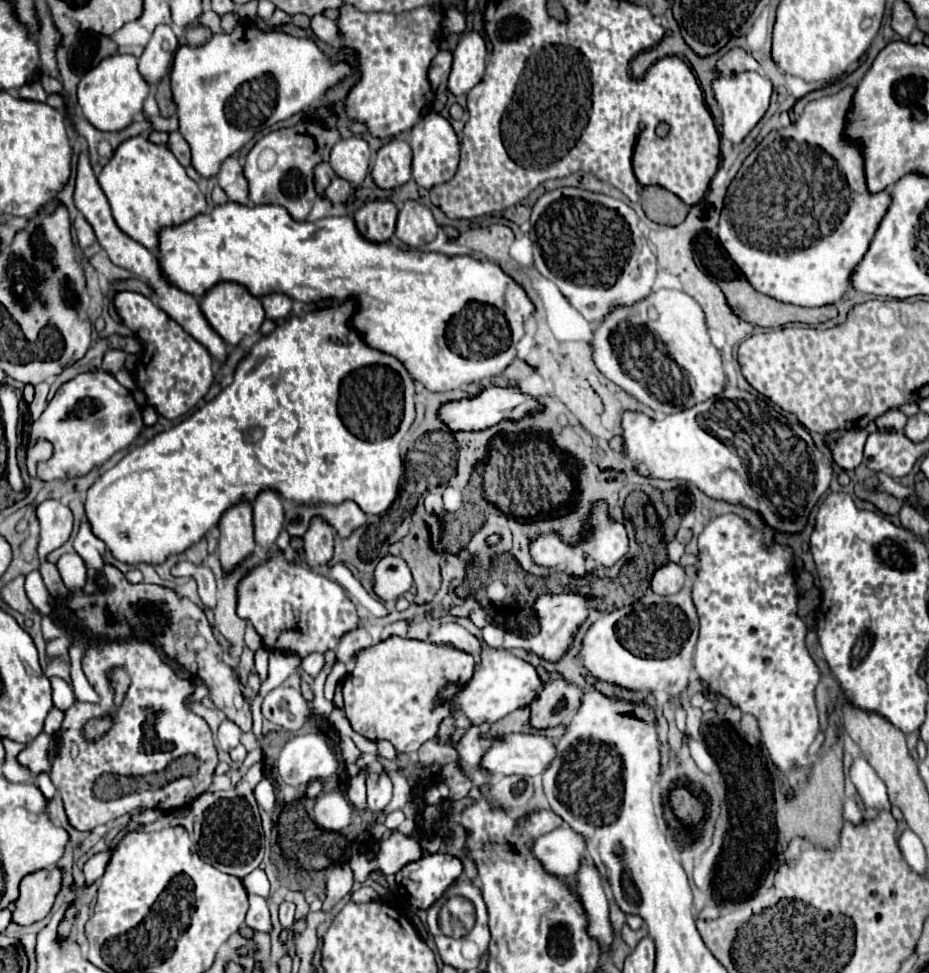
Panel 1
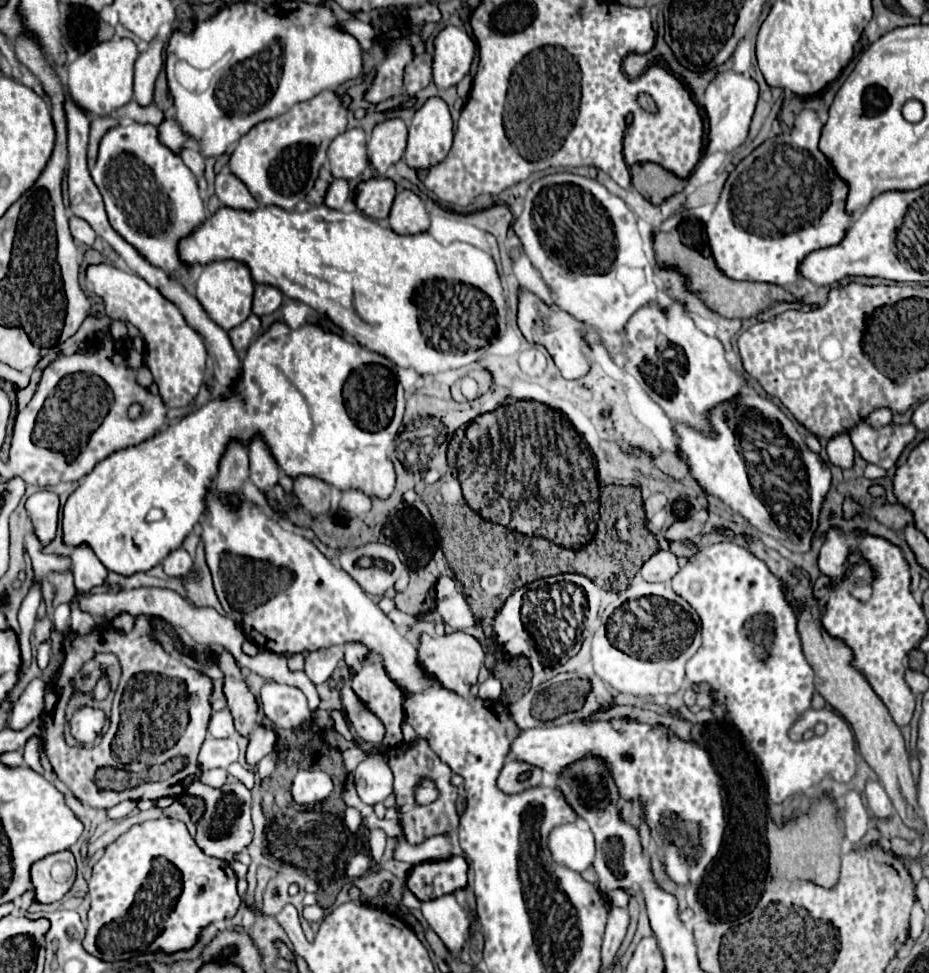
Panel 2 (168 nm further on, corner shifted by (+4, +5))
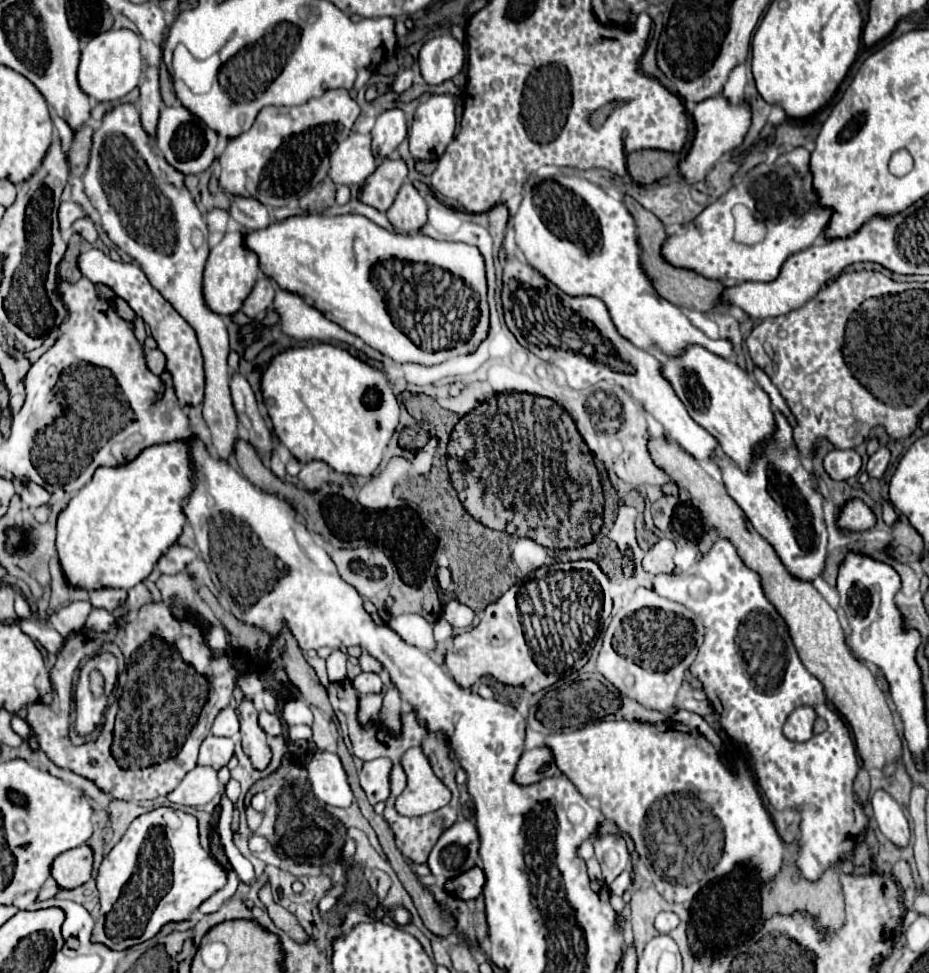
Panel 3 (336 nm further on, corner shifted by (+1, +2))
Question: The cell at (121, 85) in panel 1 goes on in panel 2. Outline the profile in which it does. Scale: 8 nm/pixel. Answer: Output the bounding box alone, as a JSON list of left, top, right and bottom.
[67,38,137,114]

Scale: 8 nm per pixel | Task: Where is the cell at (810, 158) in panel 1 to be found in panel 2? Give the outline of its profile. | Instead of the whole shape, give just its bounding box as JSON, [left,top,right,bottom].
[707,110,851,286]

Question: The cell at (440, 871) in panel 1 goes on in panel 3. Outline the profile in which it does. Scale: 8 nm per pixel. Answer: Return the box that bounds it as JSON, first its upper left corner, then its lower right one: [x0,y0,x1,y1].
[446,867,484,901]

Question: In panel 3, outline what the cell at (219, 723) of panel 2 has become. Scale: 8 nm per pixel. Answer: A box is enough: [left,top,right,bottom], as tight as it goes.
[210,707,238,737]

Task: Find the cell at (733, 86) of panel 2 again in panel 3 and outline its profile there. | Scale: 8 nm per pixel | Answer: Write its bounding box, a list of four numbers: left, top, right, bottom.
[678,95,750,185]

